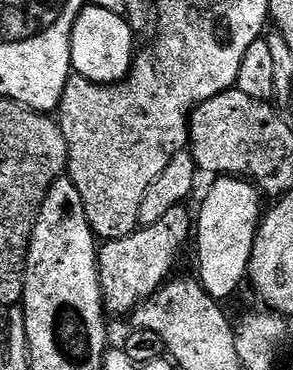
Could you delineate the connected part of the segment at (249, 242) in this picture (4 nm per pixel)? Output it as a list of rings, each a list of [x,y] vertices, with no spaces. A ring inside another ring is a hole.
[[[218,176],[214,181],[217,182],[210,187],[201,205],[201,214],[195,217],[197,269],[207,295],[225,303],[241,284],[246,284],[249,276],[251,251],[263,216],[263,197],[256,185],[240,177]]]

